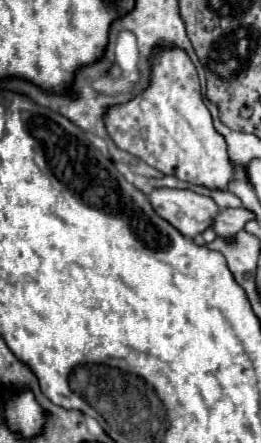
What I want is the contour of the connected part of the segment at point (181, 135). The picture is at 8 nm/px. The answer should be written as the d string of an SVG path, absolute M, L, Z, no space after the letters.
M155 47L149 57L149 71L149 85L143 93L139 93L123 105L107 107L103 121L109 131L109 137L119 149L143 159L147 165L159 169L165 175L175 175L181 181L201 185L207 189L227 191L229 183L235 177L235 165L227 155L227 143L223 135L215 129L211 113L203 103L201 85L193 61L179 47Z

